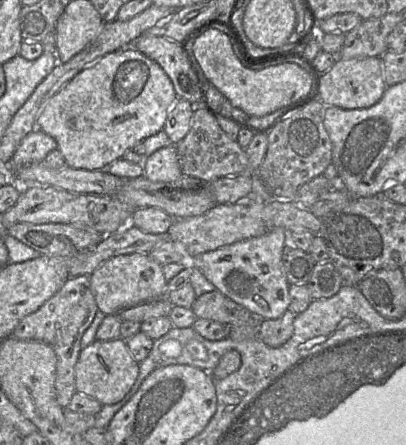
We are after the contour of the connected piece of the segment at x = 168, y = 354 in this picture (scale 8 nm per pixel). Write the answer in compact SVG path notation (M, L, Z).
M173 327L167 334L154 340L153 348L149 355L139 363L139 374L130 391L124 398L128 401L136 394L142 382L154 370L169 365L189 365L203 371L213 371L218 365L221 357L230 350L235 350L235 341L228 337L219 341L210 341L200 336L192 327L175 328Z

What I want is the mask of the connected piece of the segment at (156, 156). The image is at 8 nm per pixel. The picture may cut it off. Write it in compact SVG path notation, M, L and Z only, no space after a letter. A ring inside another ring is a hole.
M175 145L155 151L143 162L143 176L152 182L173 182L182 175Z

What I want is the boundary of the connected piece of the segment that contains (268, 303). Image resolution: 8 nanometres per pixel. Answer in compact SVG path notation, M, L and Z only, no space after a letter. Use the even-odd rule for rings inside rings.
M283 228L269 229L264 235L223 246L203 253L194 260L216 290L249 310L260 320L281 317L290 305L289 287L284 272L282 253L289 244L289 233Z

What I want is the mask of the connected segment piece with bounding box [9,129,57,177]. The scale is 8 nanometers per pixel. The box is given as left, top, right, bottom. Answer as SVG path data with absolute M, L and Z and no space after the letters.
M34 129L24 137L9 162L12 177L13 172L25 166L42 162L48 153L55 149L57 149L57 142L52 136Z

